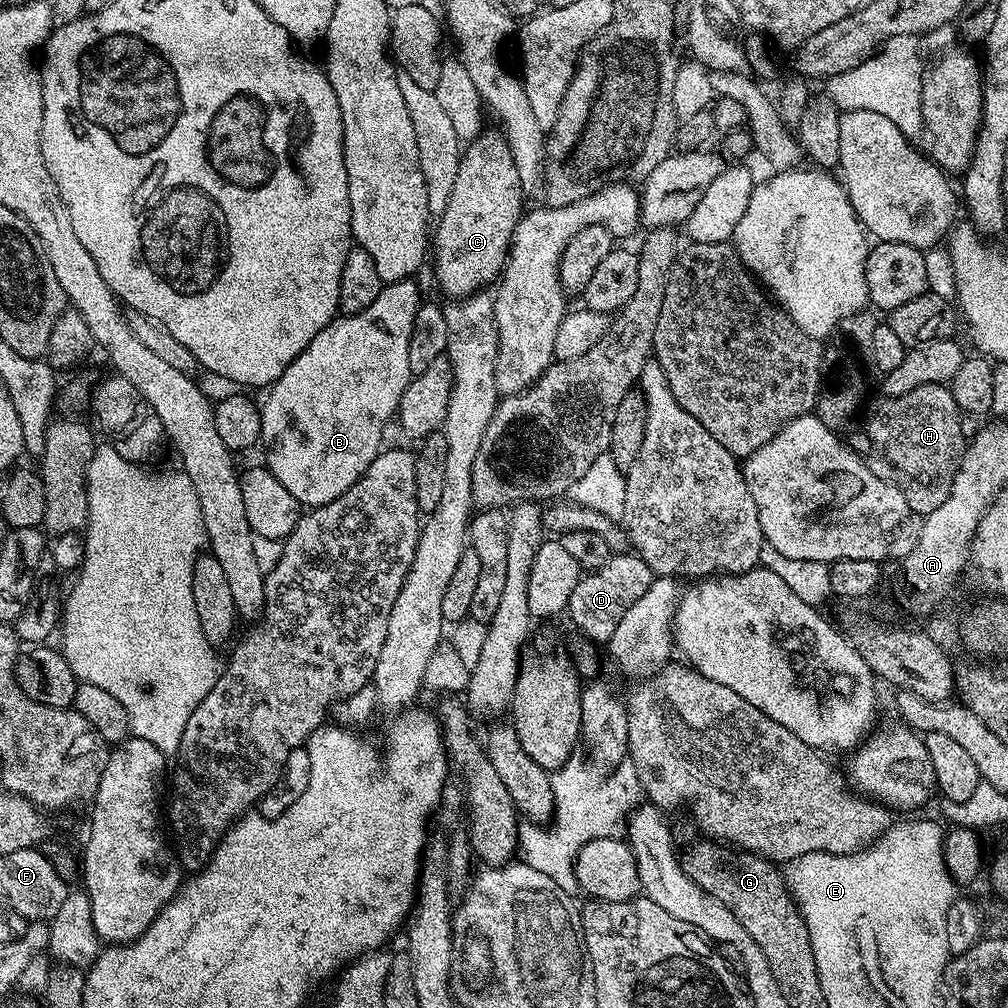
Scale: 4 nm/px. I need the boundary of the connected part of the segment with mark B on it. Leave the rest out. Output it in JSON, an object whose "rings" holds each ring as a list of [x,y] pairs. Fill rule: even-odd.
{"rings":[[[409,278],[384,284],[378,298],[366,310],[337,315],[332,323],[314,334],[314,342],[267,389],[268,397],[262,400],[260,409],[260,439],[263,447],[272,451],[266,467],[305,509],[320,508],[346,494],[382,450],[384,427],[391,416],[393,419],[397,415],[400,399],[413,377],[406,350],[410,350],[414,314],[418,314],[422,303],[416,282]]]}

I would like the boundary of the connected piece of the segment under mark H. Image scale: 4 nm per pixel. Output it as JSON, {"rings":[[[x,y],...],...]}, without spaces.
{"rings":[[[942,384],[918,386],[908,394],[889,396],[883,402],[885,404],[878,405],[876,413],[868,420],[868,440],[872,443],[870,467],[883,480],[896,485],[912,512],[921,518],[926,517],[938,510],[942,502],[946,502],[946,497],[954,486],[954,474],[958,474],[964,457],[966,435],[964,436],[964,424],[960,421],[960,407],[958,402],[954,402],[951,387]]]}

